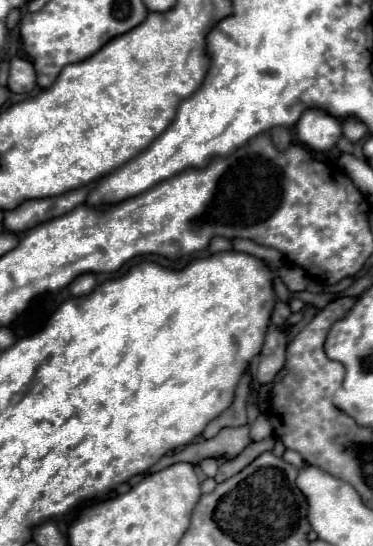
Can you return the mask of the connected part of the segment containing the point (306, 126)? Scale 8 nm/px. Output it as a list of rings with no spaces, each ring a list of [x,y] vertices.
[[[307,110],[297,122],[297,142],[311,152],[327,152],[341,136],[341,122],[323,110]]]

